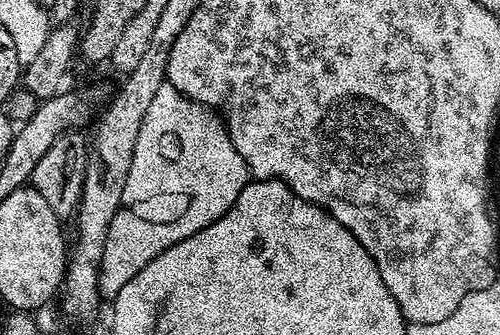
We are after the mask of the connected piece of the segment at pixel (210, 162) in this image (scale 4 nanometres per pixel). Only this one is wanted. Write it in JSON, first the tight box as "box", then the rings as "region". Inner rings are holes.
{"box":[99,91,250,298],"region":[[[176,91],[157,93],[155,99],[151,99],[151,107],[147,107],[147,115],[143,115],[143,123],[139,123],[139,139],[135,139],[123,199],[119,211],[115,211],[111,219],[111,227],[107,227],[107,243],[103,243],[99,275],[102,298],[116,297],[131,279],[135,279],[135,275],[139,275],[139,271],[143,271],[143,267],[147,267],[147,263],[151,263],[151,259],[155,259],[155,255],[215,223],[215,219],[223,216],[235,199],[239,199],[239,191],[243,191],[250,180],[249,165],[243,155],[235,151],[235,143],[231,143],[224,120],[214,110]]]}

